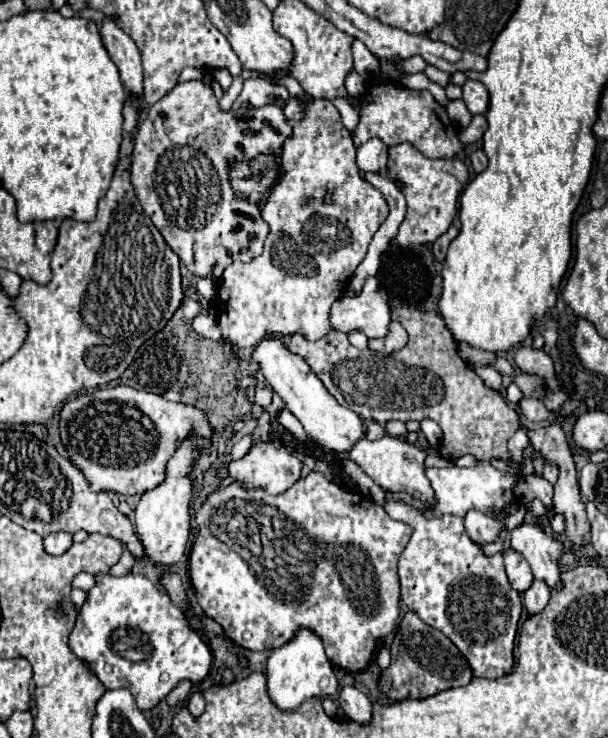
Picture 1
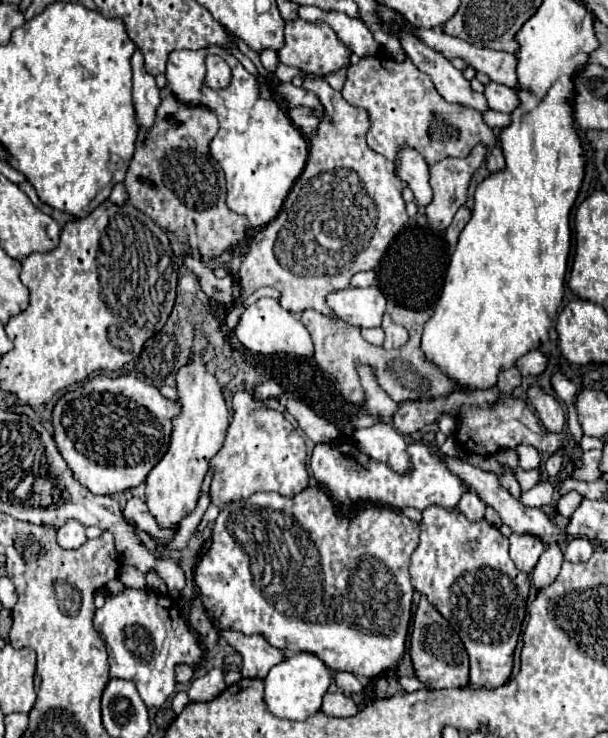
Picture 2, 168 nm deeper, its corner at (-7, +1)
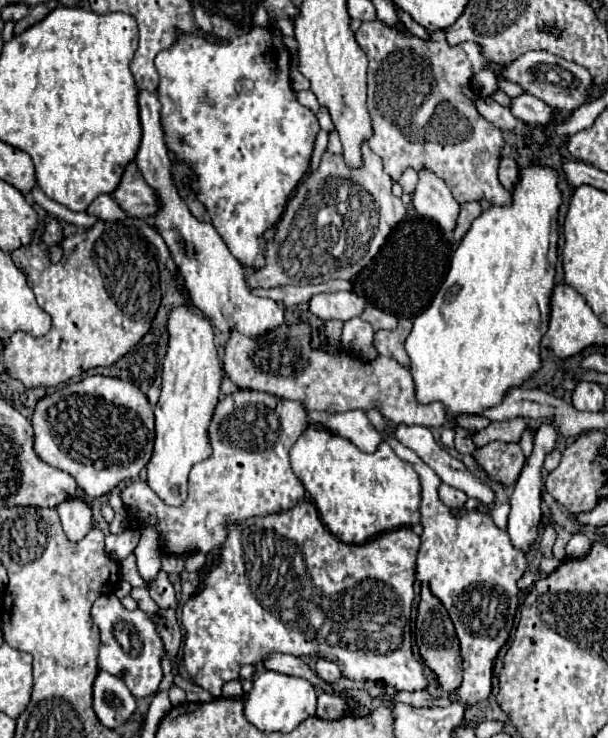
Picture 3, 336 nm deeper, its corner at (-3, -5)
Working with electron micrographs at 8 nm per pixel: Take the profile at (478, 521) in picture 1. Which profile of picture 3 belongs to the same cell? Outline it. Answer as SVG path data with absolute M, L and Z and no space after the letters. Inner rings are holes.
M440 483L440 487L438 487L438 497L440 497L440 501L442 501L446 507L450 507L450 509L454 509L454 507L462 507L464 501L468 499L464 491L454 489L454 487L446 485L446 483Z

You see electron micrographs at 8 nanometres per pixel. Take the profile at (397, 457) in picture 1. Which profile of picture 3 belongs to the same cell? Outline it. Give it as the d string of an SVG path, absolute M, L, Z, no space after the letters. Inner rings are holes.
M362 409L344 411L344 413L312 411L308 415L310 415L310 423L318 421L320 425L334 431L336 435L350 439L362 451L374 451L374 447L378 447L378 443L382 441L376 427L370 423L370 419Z

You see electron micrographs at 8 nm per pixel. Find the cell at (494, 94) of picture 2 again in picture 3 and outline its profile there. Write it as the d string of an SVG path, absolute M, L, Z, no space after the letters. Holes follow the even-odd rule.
M526 93L520 95L516 99L512 99L510 109L514 111L514 115L530 125L538 125L538 127L546 127L552 123L554 119L554 111L550 105L546 105L542 99Z

